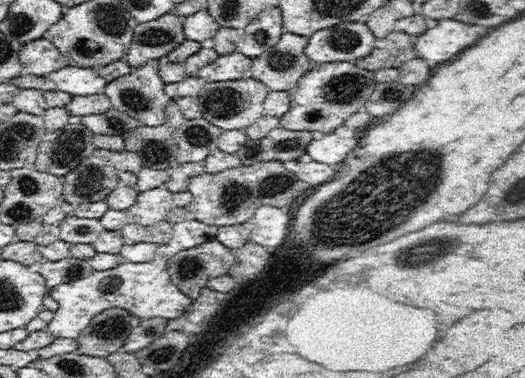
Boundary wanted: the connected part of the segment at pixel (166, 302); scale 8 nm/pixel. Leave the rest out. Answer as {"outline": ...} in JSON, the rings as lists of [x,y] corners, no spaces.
{"outline":[[[189,217],[174,224],[174,234],[168,243],[159,244],[151,261],[134,263],[125,261],[121,265],[105,271],[93,270],[91,275],[71,283],[61,283],[52,287],[49,297],[57,302],[57,309],[46,327],[48,332],[57,337],[78,339],[78,335],[89,325],[91,319],[100,311],[121,307],[135,314],[141,320],[152,317],[175,319],[192,304],[177,285],[173,284],[168,273],[168,261],[179,251],[215,240],[218,226],[207,225]]]}

